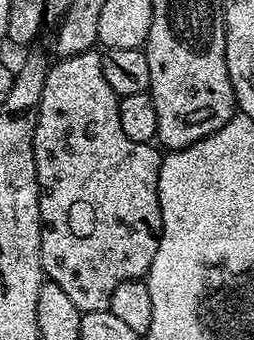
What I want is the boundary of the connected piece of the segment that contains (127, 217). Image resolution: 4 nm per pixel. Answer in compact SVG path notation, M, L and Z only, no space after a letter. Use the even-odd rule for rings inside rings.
M95 49L82 52L78 56L70 56L53 61L48 68L46 84L42 88L40 111L34 132L34 164L40 185L40 259L47 281L58 284L66 296L81 312L90 310L107 310L110 296L118 284L135 278L143 279L154 260L154 252L158 252L160 229L162 228L162 208L158 200L158 172L160 171L161 151L147 142L135 142L122 132L122 123L118 120L118 104L120 98L110 88L106 76L102 76L102 57Z

